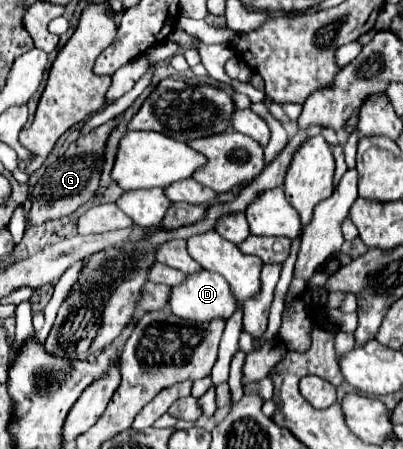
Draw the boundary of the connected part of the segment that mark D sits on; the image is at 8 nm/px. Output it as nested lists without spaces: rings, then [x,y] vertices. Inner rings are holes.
[[[201,270],[189,274],[171,290],[169,308],[179,318],[209,322],[211,318],[229,318],[237,308],[237,300],[223,276]]]

